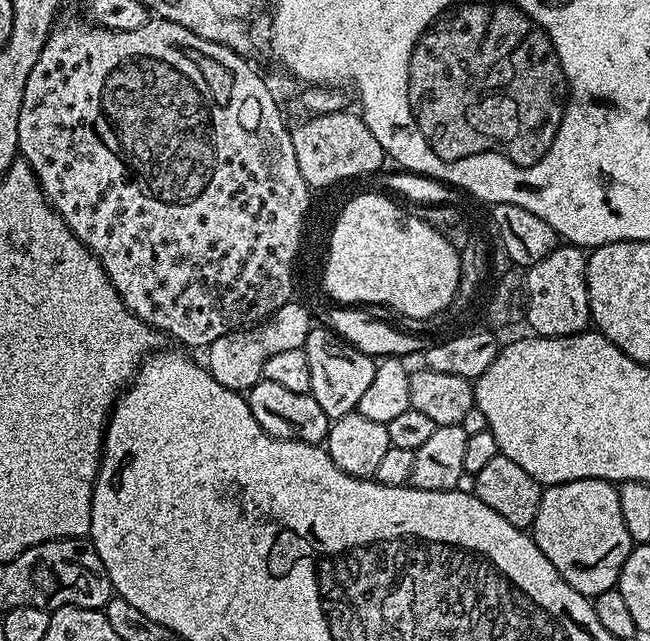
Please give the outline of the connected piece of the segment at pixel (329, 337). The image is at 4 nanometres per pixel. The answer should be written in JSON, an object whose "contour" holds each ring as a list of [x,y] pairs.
{"contour":[[[328,326],[309,327],[303,349],[306,358],[310,358],[310,394],[314,402],[326,410],[329,421],[355,412],[358,402],[362,402],[362,393],[374,379],[377,361],[356,349]]]}

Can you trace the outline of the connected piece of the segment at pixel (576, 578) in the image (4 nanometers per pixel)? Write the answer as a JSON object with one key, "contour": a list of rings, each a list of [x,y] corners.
{"contour":[[[603,478],[550,484],[540,493],[538,514],[530,529],[532,541],[546,554],[560,577],[589,598],[616,587],[622,566],[634,547],[626,522],[622,522],[619,493],[617,485]]]}

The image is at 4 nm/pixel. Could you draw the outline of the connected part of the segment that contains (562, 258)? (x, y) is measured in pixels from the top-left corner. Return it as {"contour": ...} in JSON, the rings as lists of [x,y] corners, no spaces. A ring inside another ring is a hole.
{"contour":[[[565,243],[557,246],[546,258],[536,261],[527,269],[524,277],[526,289],[526,322],[533,328],[535,335],[540,338],[571,338],[579,332],[589,331],[592,324],[592,311],[588,297],[588,283],[586,282],[586,266],[588,258],[583,248]]]}

